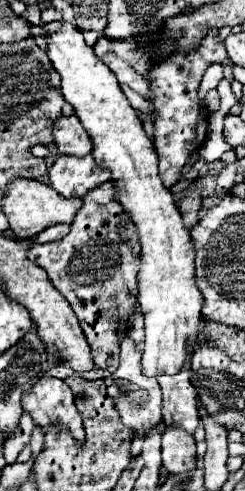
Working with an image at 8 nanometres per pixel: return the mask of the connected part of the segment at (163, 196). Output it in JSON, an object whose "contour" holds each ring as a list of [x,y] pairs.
{"contour":[[[63,23],[55,33],[45,33],[47,37],[47,55],[61,77],[61,95],[67,103],[73,105],[75,115],[83,123],[85,131],[93,141],[91,155],[101,167],[111,171],[111,181],[117,187],[117,201],[123,205],[123,211],[129,215],[131,223],[135,223],[141,243],[141,267],[137,273],[137,299],[141,305],[141,313],[145,319],[145,341],[143,341],[143,359],[141,367],[145,375],[157,377],[159,373],[177,373],[181,371],[181,363],[185,363],[187,341],[193,339],[197,343],[197,331],[201,321],[201,293],[195,287],[195,247],[189,237],[189,229],[185,227],[181,213],[175,205],[173,195],[163,187],[157,175],[157,153],[143,131],[143,125],[137,117],[137,111],[129,105],[123,95],[119,81],[111,73],[111,69],[97,59],[93,49],[83,41],[83,33],[73,23]]]}

